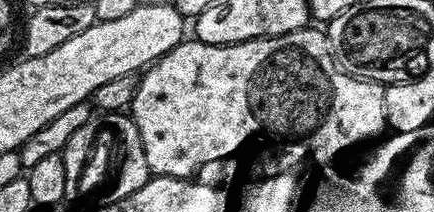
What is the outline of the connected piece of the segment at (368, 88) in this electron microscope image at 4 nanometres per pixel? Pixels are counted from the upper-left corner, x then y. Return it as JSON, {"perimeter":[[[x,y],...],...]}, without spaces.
{"perimeter":[[[306,27],[299,31],[291,31],[278,37],[260,37],[254,41],[244,41],[234,45],[208,45],[196,39],[182,40],[169,53],[164,53],[158,61],[152,62],[140,74],[137,90],[133,96],[131,116],[143,143],[143,151],[147,155],[147,167],[150,174],[158,177],[179,177],[196,179],[202,185],[224,186],[225,181],[233,181],[244,173],[250,173],[253,179],[293,175],[304,167],[308,161],[317,165],[329,165],[336,157],[344,155],[348,149],[369,141],[372,137],[380,138],[386,132],[385,124],[385,86],[380,81],[364,81],[342,73],[333,61],[329,50],[329,39],[317,27]]]}

